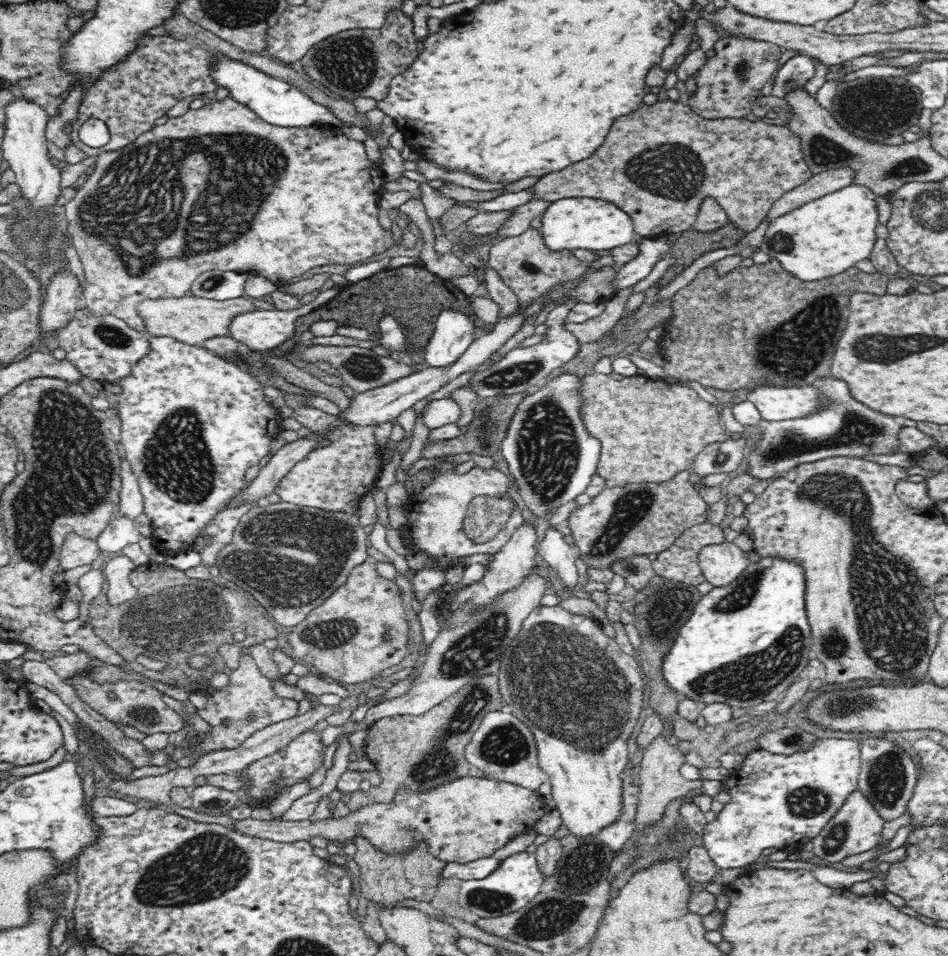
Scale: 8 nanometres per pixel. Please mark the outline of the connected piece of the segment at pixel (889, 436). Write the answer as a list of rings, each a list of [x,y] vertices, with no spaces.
[[[824,376],[820,378],[823,385],[820,389],[820,401],[823,402],[821,410],[816,415],[804,418],[794,418],[794,420],[774,420],[768,422],[764,420],[752,401],[741,401],[732,408],[732,415],[743,426],[749,429],[751,434],[751,445],[747,449],[744,467],[747,467],[744,476],[756,477],[756,479],[767,479],[785,475],[800,464],[816,462],[832,457],[855,457],[868,456],[868,454],[891,454],[896,449],[903,450],[899,442],[898,431],[903,427],[902,418],[882,415],[871,410],[853,399],[847,384],[843,380],[838,380],[834,376]]]

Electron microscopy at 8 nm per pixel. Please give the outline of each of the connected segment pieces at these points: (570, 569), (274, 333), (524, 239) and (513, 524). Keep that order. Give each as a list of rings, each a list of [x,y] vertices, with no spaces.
[[[550,526],[545,531],[545,536],[538,545],[537,553],[548,562],[551,568],[554,568],[553,572],[560,577],[564,591],[571,592],[577,589],[576,550],[566,543],[564,535],[554,526]]]
[[[332,288],[326,290],[326,293],[319,293],[314,300],[308,302],[304,307],[293,310],[254,310],[254,312],[244,312],[244,314],[238,314],[232,322],[230,322],[230,337],[237,340],[241,346],[244,346],[248,351],[271,351],[274,348],[278,348],[280,344],[284,344],[292,334],[294,334],[294,328],[296,328],[296,320],[309,311],[317,309],[320,305],[327,303],[331,298],[336,296],[337,291]]]
[[[532,227],[518,236],[506,237],[493,244],[489,250],[489,257],[490,267],[498,273],[502,282],[518,296],[521,308],[530,306],[532,302],[536,302],[538,298],[548,294],[556,284],[566,284],[570,280],[580,278],[590,267],[590,264],[578,260],[568,250],[560,250],[560,252],[550,250],[542,238],[541,231]]]
[[[444,460],[440,464],[429,466],[437,470],[439,474],[434,477],[432,482],[424,487],[418,494],[408,494],[407,501],[402,505],[406,510],[407,522],[402,528],[403,536],[407,539],[410,550],[424,552],[424,554],[434,557],[436,566],[425,568],[418,572],[412,573],[411,583],[412,590],[420,605],[428,593],[433,593],[436,589],[444,586],[445,571],[448,567],[459,564],[458,559],[470,556],[471,554],[494,554],[498,552],[504,544],[516,532],[516,528],[524,523],[520,509],[514,506],[514,512],[510,514],[510,519],[506,522],[502,530],[491,541],[482,544],[474,544],[473,540],[466,536],[464,532],[464,518],[469,502],[477,496],[494,495],[496,497],[510,497],[510,479],[506,474],[498,469],[484,469],[478,466],[473,467],[465,474],[457,474],[455,471],[458,463]]]

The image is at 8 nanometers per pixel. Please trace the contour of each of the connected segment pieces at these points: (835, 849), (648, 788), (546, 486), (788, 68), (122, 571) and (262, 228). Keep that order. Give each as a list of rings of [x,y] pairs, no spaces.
[[[856,788],[848,798],[846,798],[842,808],[830,818],[829,823],[820,831],[820,834],[811,840],[813,842],[813,855],[822,858],[826,862],[840,862],[846,856],[862,854],[871,848],[880,845],[883,841],[890,840],[895,836],[900,827],[907,826],[911,822],[912,816],[906,811],[896,820],[885,821],[878,811],[870,804],[870,801]]]
[[[660,734],[660,736],[656,736],[654,741],[651,746],[644,750],[644,758],[642,758],[641,771],[639,772],[641,785],[639,792],[640,802],[637,806],[635,820],[637,830],[644,830],[648,826],[654,826],[662,818],[666,806],[672,800],[685,796],[690,790],[703,786],[703,780],[701,779],[690,781],[682,776],[679,768],[684,765],[685,756],[678,750],[677,746],[670,746],[667,735]]]
[[[559,371],[550,374],[544,384],[530,391],[524,400],[520,402],[518,410],[512,415],[507,433],[501,442],[501,449],[504,458],[509,466],[509,471],[514,478],[514,484],[518,488],[518,494],[528,506],[528,510],[544,518],[546,514],[556,512],[566,502],[574,500],[576,496],[584,494],[592,476],[597,474],[596,462],[600,458],[602,445],[594,435],[588,433],[584,419],[582,419],[583,397],[580,395],[580,383],[582,377],[574,373],[560,373]]]
[[[798,54],[787,60],[777,70],[770,95],[786,98],[790,92],[803,88],[804,84],[816,74],[816,57]]]
[[[126,555],[111,556],[105,563],[102,569],[109,582],[107,592],[110,605],[127,601],[136,596],[136,589],[130,587],[129,576],[136,568],[129,557]]]
[[[232,97],[221,101],[212,100],[196,110],[168,119],[165,124],[156,125],[153,130],[142,134],[133,144],[118,151],[98,154],[94,171],[86,175],[86,181],[76,196],[65,206],[68,221],[67,232],[82,262],[85,274],[83,305],[92,314],[111,314],[123,320],[130,328],[148,334],[146,321],[138,316],[138,303],[142,300],[182,298],[190,290],[194,280],[202,273],[220,269],[248,273],[271,280],[275,284],[290,282],[294,276],[301,276],[312,268],[331,264],[352,265],[362,262],[374,254],[382,254],[394,244],[392,231],[384,229],[378,221],[379,201],[385,178],[380,166],[368,160],[363,143],[347,138],[340,129],[332,127],[326,131],[310,128],[284,128],[267,123],[246,104]]]

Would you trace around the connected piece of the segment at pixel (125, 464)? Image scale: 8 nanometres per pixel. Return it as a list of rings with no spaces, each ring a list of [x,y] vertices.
[[[121,458],[120,512],[118,514],[135,519],[142,512],[144,512],[144,501],[138,479],[127,459]]]

